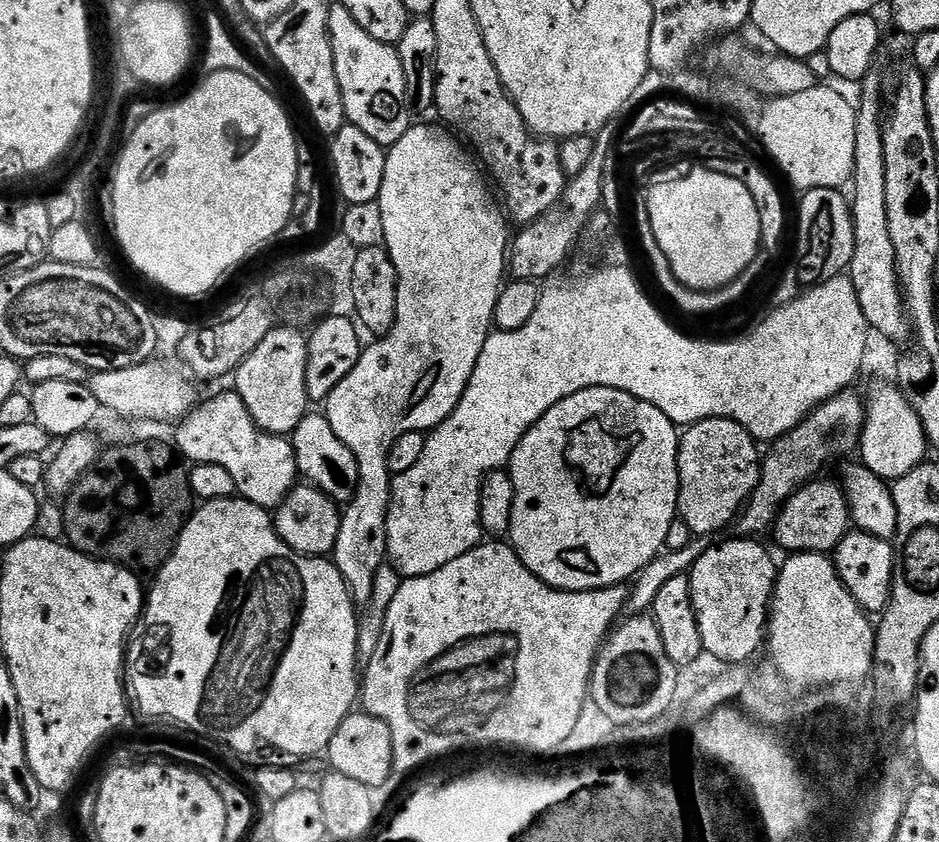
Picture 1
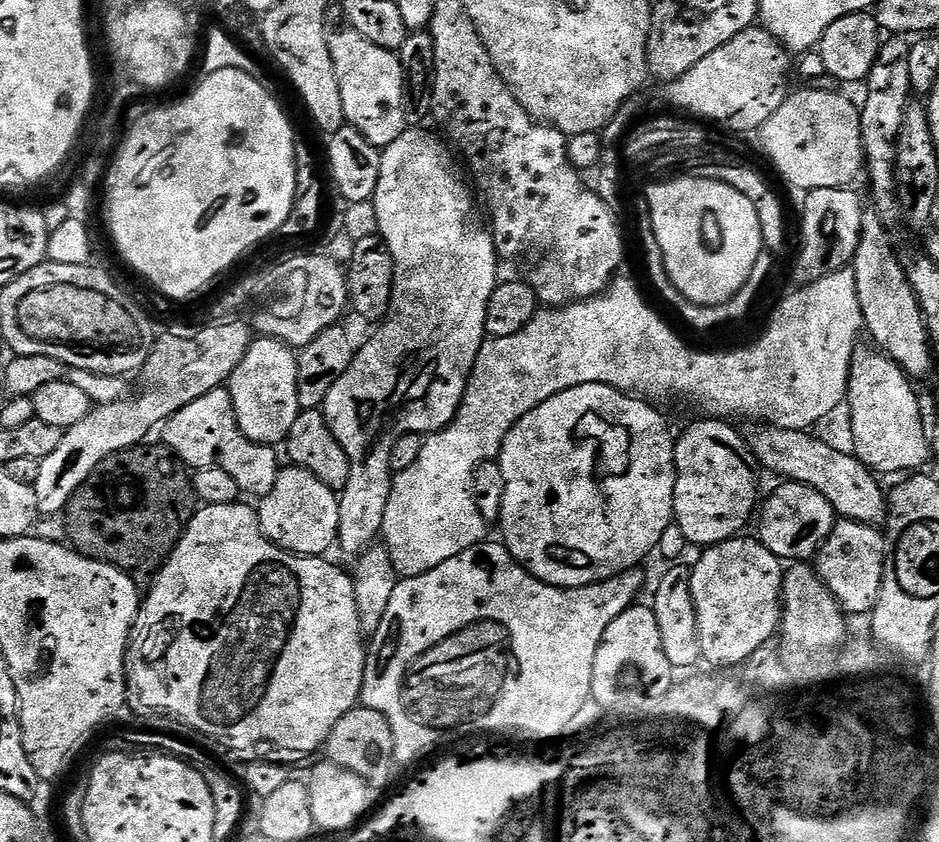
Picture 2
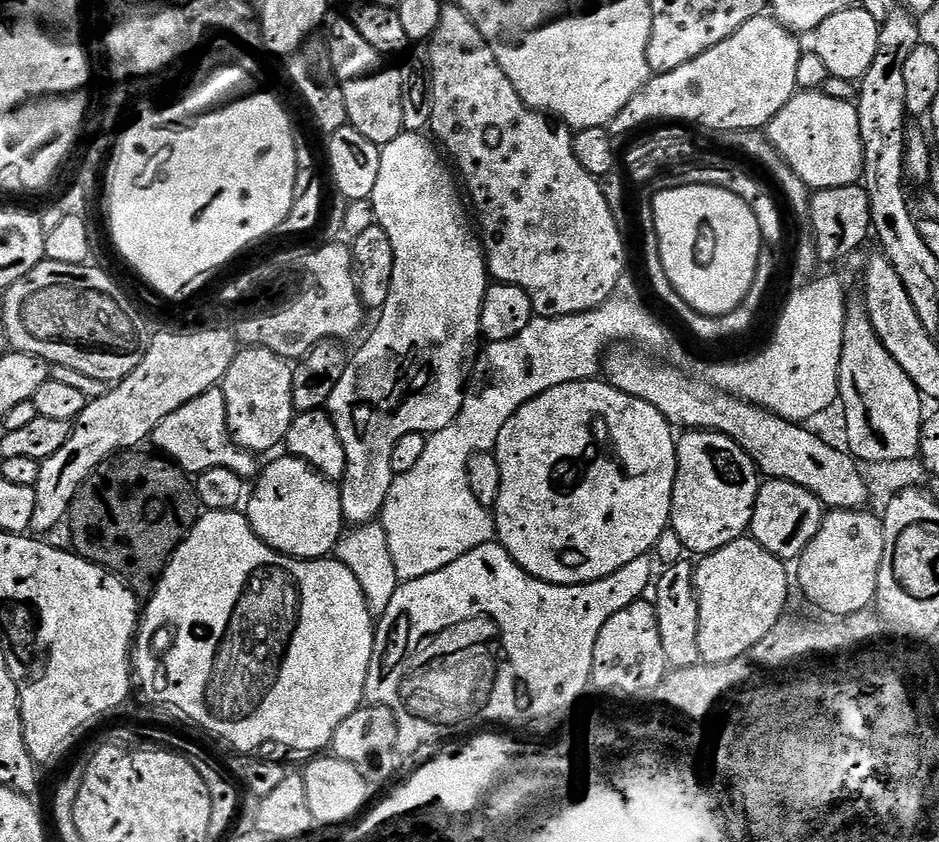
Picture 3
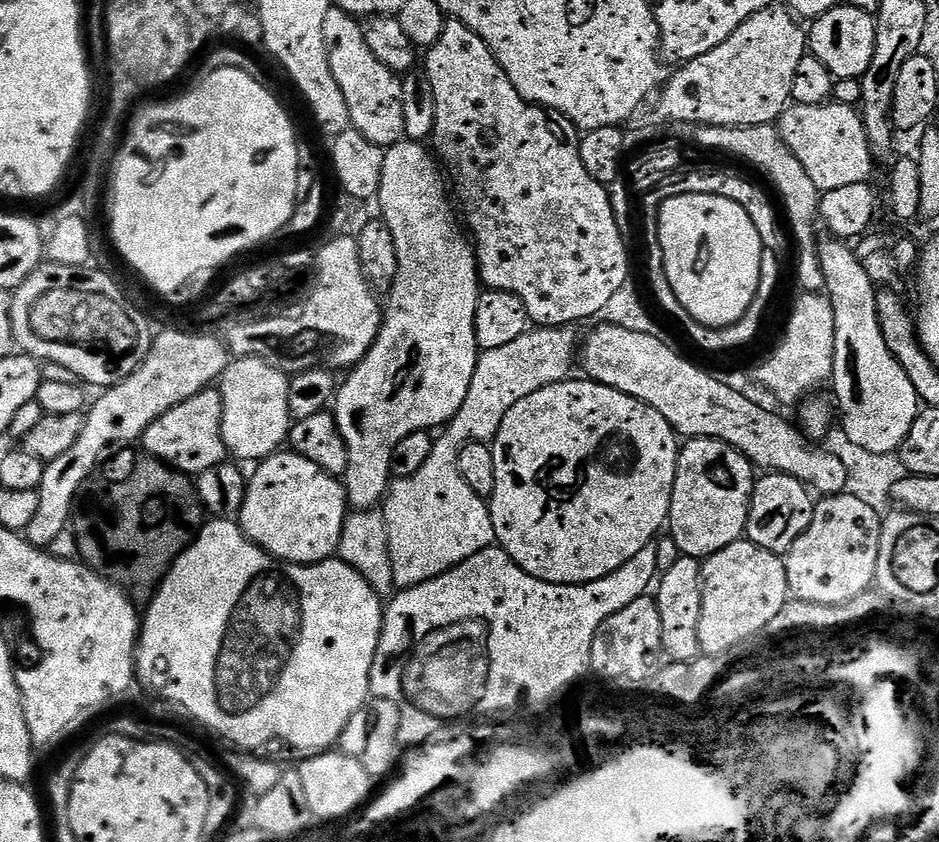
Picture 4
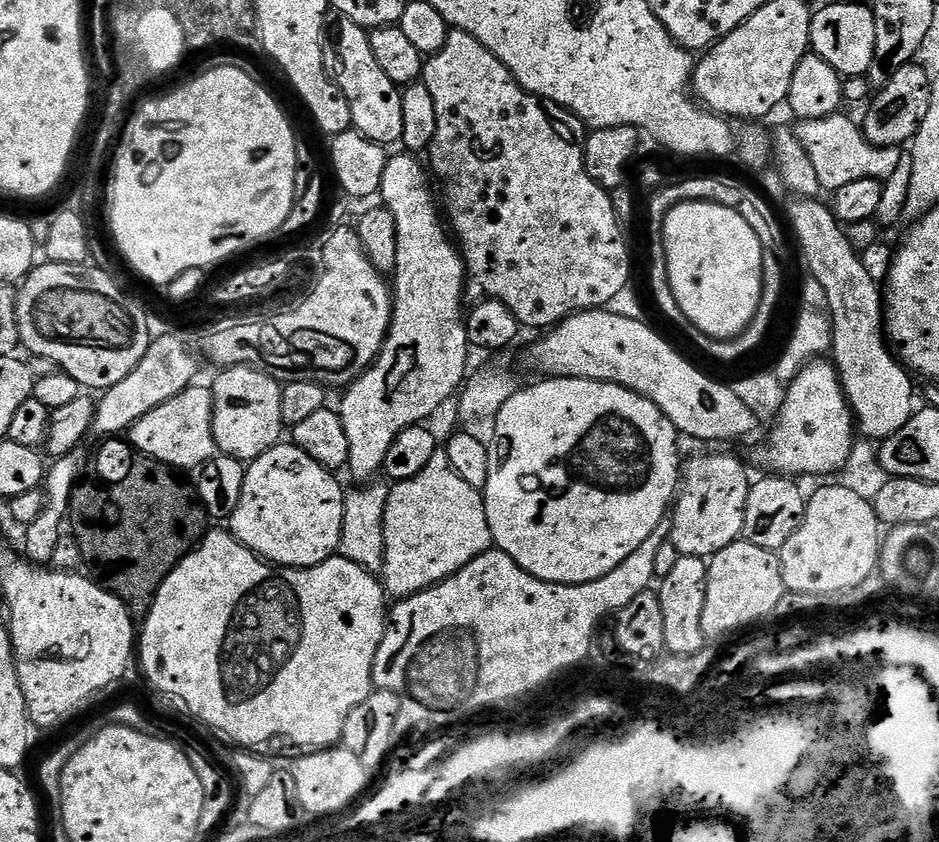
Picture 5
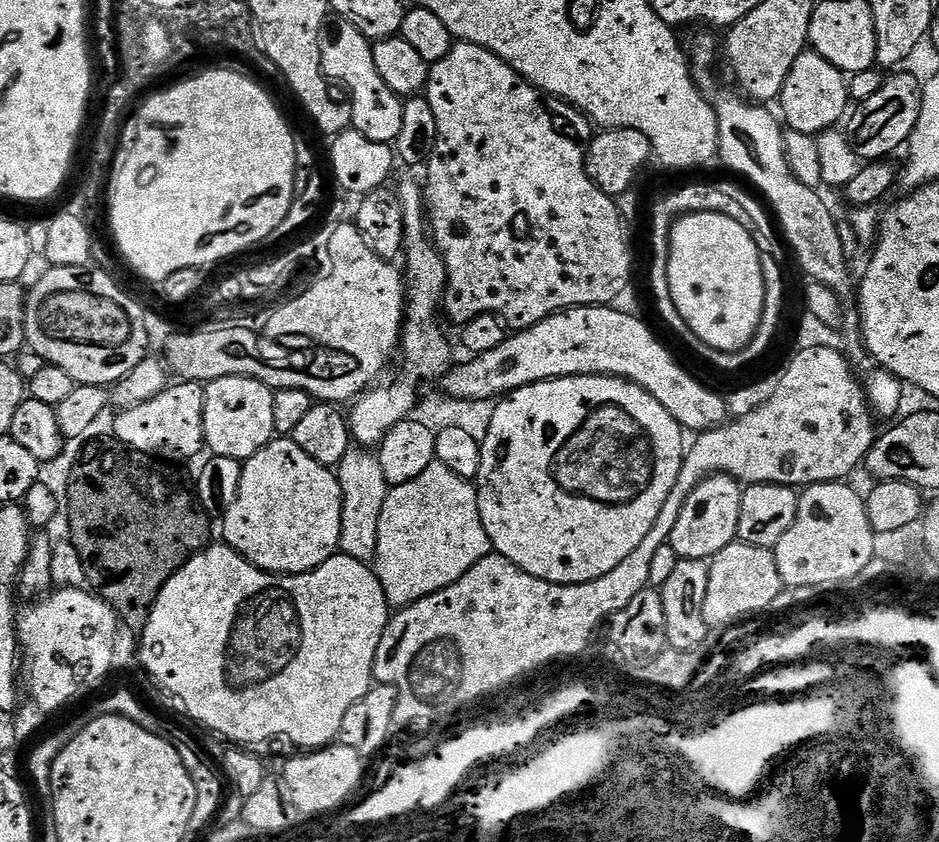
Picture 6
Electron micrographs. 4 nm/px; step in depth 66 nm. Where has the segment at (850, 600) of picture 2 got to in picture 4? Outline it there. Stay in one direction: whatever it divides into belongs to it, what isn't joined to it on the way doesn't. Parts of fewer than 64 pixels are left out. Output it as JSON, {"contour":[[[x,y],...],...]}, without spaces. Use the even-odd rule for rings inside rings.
{"contour":[[[849,494],[826,496],[817,499],[815,505],[806,534],[783,555],[786,582],[791,595],[802,602],[848,603],[873,587],[882,518],[861,499]]]}

